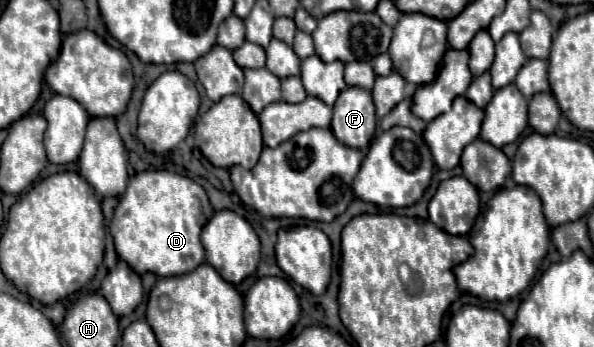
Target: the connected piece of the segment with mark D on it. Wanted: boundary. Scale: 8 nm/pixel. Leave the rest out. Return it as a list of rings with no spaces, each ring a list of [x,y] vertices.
[[[145,170],[133,174],[133,178],[129,180],[125,194],[119,198],[119,204],[115,208],[109,232],[115,240],[115,250],[119,258],[125,260],[135,272],[151,272],[161,278],[183,276],[205,262],[205,250],[201,246],[199,234],[211,216],[213,208],[209,204],[207,192],[197,182],[169,170]]]

